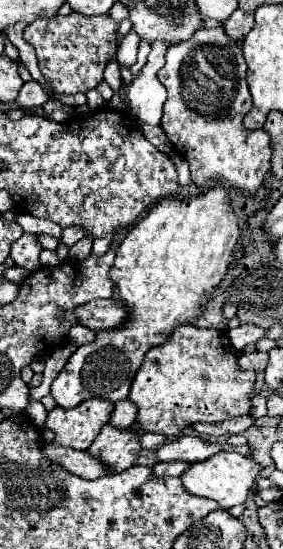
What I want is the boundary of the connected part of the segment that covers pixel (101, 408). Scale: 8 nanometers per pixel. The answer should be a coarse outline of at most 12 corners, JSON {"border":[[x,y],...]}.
{"border":[[87,399],[55,407],[47,427],[55,445],[87,449],[115,403]]}

